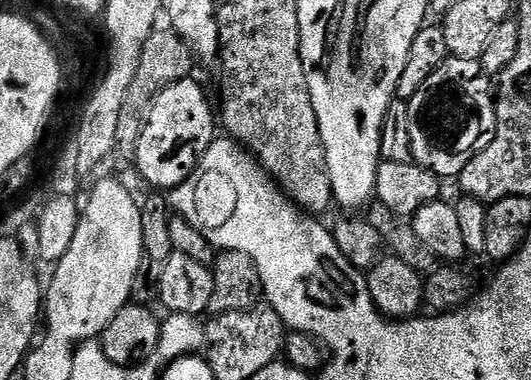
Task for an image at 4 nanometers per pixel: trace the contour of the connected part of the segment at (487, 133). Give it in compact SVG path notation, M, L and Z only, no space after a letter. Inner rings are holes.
M447 57L408 99L408 106L413 161L442 180L457 179L479 147L498 130L498 111L492 105L492 78L482 69L481 61Z

